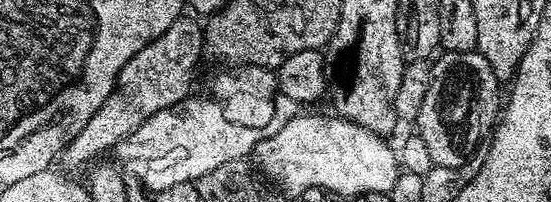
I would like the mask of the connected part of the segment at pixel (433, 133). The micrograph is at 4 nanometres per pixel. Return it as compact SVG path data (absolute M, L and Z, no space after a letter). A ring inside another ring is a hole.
M476 49L464 53L448 51L433 60L428 94L424 96L424 105L420 105L416 120L416 133L424 137L424 145L428 145L428 154L434 166L464 165L464 161L470 159L470 154L483 146L500 118L498 87L500 80L492 73L492 65L488 65L488 61L484 61Z

